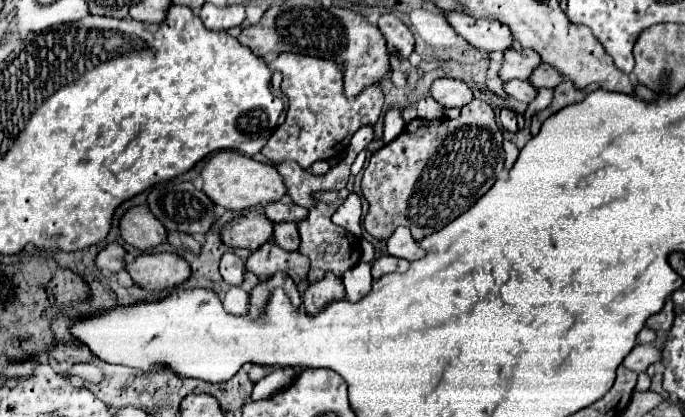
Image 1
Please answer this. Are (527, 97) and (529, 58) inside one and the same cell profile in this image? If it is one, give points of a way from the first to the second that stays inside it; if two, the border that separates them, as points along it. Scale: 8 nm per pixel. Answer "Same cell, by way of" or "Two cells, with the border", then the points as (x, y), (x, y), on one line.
Two cells, with the border (504, 82), (513, 79), (528, 81)

